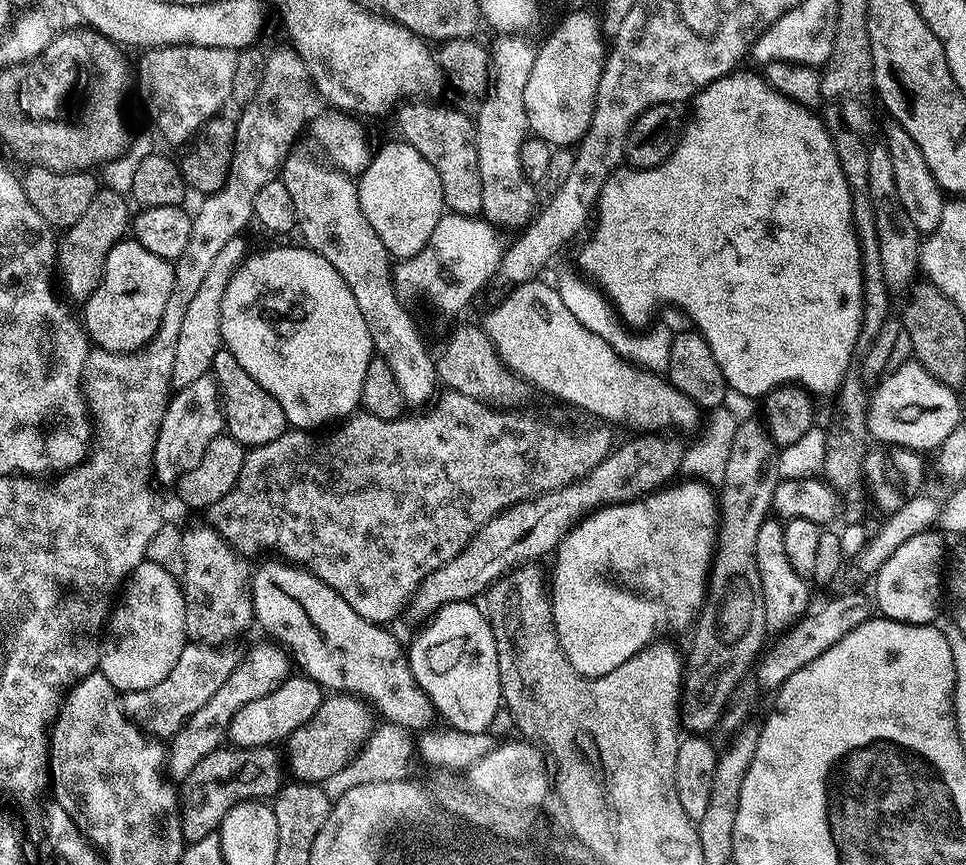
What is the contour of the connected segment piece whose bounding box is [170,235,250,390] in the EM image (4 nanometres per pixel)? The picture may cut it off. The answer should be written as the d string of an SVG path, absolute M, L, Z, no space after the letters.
M238 235L230 238L226 246L222 246L222 251L218 254L218 258L214 258L214 263L210 266L206 278L202 278L202 286L194 293L190 307L182 318L182 330L178 333L178 342L174 346L174 370L170 381L173 389L179 390L190 386L190 382L195 382L212 371L214 354L218 354L222 346L220 319L222 318L223 295L226 294L226 286L230 278L244 264L250 252L244 239L243 235Z

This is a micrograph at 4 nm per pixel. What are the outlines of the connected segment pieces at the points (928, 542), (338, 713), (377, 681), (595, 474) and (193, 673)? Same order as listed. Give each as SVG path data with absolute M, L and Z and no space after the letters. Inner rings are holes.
M929 530L915 534L909 541L904 542L898 553L900 560L900 576L884 576L880 574L875 577L876 596L874 592L874 604L881 617L889 620L897 620L903 624L931 624L937 618L936 611L940 608L940 588L942 592L942 572L940 576L940 559L944 556L944 540L936 533Z
M336 694L329 695L321 702L318 710L312 715L312 719L304 725L303 728L294 730L287 738L286 747L290 762L288 761L290 772L292 772L297 781L300 782L322 782L329 778L332 774L349 767L349 761L353 759L354 753L365 743L369 736L372 735L374 729L374 721L372 716L374 712L367 703L364 702L348 702L352 704L340 704L341 697Z
M296 566L291 569L293 572L287 574L285 583L280 589L286 592L287 597L295 601L298 607L306 612L306 620L310 624L318 626L316 638L322 638L322 646L328 650L328 654L300 654L298 650L290 653L291 659L300 668L299 671L315 684L320 685L321 689L331 690L336 694L349 692L349 697L359 698L367 702L377 713L384 715L385 721L393 724L407 726L409 729L418 728L424 730L437 719L438 713L428 701L428 696L417 686L416 680L412 677L412 671L408 669L408 657L405 649L400 648L400 644L387 631L387 627L379 624L371 624L366 618L362 618L348 603L343 600L336 591L330 586L326 586L316 579L311 572L303 567Z
M668 434L633 435L636 436L633 440L626 441L621 448L620 445L613 447L607 458L598 462L594 470L590 470L573 484L567 484L556 492L547 492L545 496L539 497L538 505L527 515L528 532L524 535L523 547L533 548L536 552L551 553L572 526L576 513L611 503L627 502L643 497L653 490L663 489L673 479L671 476L681 471L680 463L685 450L685 445L680 444L678 437L664 435Z
M185 643L182 654L178 654L178 662L174 662L174 670L170 670L162 682L141 692L123 693L124 712L133 724L140 727L140 731L147 732L149 736L171 738L194 713L210 702L210 694L230 678L237 665L238 655L232 646L224 646L224 656L220 656L220 646Z

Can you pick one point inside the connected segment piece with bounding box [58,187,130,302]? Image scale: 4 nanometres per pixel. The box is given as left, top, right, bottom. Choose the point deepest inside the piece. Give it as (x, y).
(83, 248)

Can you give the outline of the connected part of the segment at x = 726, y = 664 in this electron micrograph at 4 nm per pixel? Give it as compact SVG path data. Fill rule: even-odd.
M759 419L737 423L730 462L726 462L721 492L718 492L718 545L710 565L710 595L695 621L696 633L682 664L679 723L688 734L708 734L721 723L733 699L732 691L747 672L749 675L765 647L764 632L769 627L765 621L756 543L762 522L773 511L772 498L778 483L774 467L777 452Z

